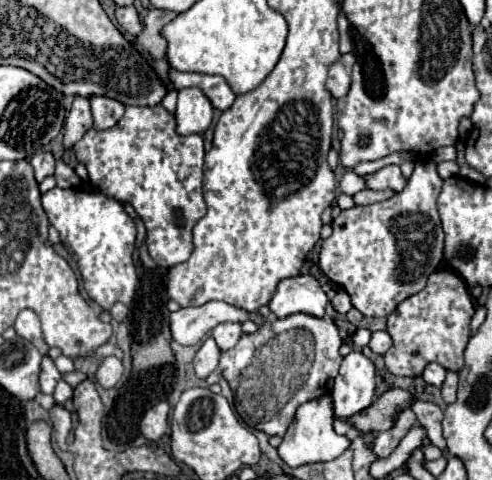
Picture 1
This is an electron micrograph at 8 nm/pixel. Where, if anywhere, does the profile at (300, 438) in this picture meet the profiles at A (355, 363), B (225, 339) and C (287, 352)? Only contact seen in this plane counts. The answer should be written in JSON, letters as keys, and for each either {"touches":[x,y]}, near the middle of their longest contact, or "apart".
{"A":{"touches":[333,405]},"B":"apart","C":{"touches":[298,406]}}

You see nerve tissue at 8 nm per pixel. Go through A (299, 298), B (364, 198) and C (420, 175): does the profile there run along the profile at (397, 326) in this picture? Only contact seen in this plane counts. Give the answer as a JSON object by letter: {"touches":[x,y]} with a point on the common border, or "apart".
{"A":"apart","B":"apart","C":{"touches":[415,294]}}

